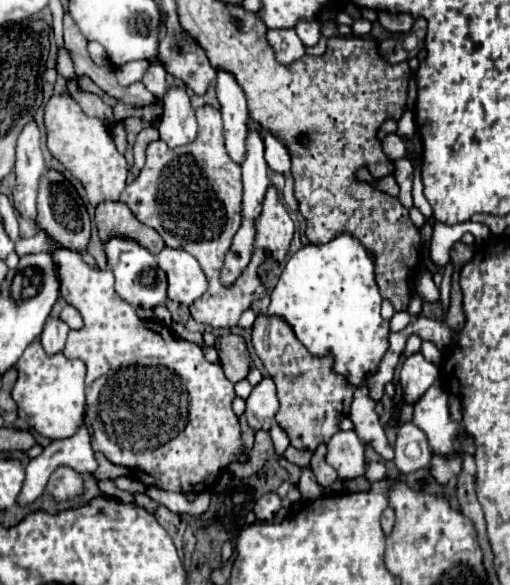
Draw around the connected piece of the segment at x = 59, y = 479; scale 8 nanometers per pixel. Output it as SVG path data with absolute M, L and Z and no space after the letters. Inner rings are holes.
M58 467L52 473L52 477L46 485L46 491L56 499L68 499L68 497L74 497L82 491L82 479L74 469Z

